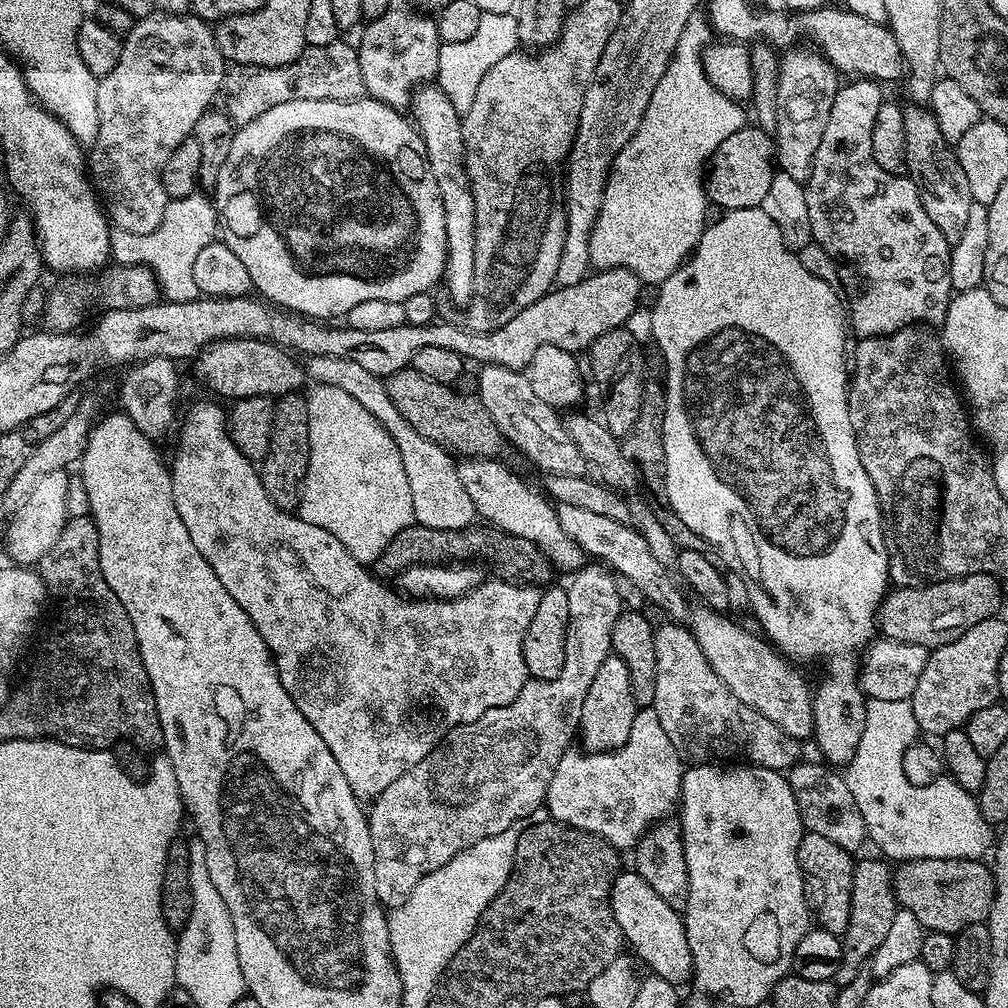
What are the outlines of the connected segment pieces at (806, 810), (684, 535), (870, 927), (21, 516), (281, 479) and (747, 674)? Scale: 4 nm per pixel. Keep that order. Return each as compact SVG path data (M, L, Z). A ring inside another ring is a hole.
M801 762L788 769L786 773L794 790L794 798L798 802L800 817L807 831L822 834L822 838L830 838L830 842L855 853L856 848L862 847L868 840L866 822L862 820L862 810L858 810L858 802L854 802L854 794L850 794L847 779L841 773L839 776L836 773L839 771L835 767L824 762L819 763Z
M649 379L645 383L638 422L634 422L630 434L623 436L622 443L626 458L630 458L630 462L636 468L642 484L648 487L648 496L646 495L648 507L652 509L654 518L658 518L662 530L666 530L666 534L670 534L670 538L676 544L677 549L700 551L705 554L711 553L713 551L712 544L706 542L706 538L702 538L702 534L694 534L694 530L690 530L690 526L686 526L686 522L682 522L682 518L678 518L678 514L672 509L668 501L666 486L664 485L666 446L664 445L664 384L661 381Z
M879 859L855 861L856 869L852 875L850 896L850 926L846 926L842 937L844 965L838 970L835 978L835 983L840 986L855 982L856 967L859 964L867 965L871 961L874 950L878 950L878 946L884 941L886 933L890 931L890 926L894 922L894 914L898 907L894 872L887 859Z
M67 471L46 474L46 478L38 481L38 486L30 490L26 502L18 506L18 510L7 521L4 532L4 548L13 565L36 566L41 558L58 542L58 534L62 534L64 523L70 519L67 512L67 488L70 476Z
M289 392L275 401L270 430L270 450L262 461L260 481L270 498L283 512L295 513L300 506L306 470L310 462L308 401L300 392Z
M705 606L697 607L693 607L690 612L690 621L692 620L690 631L692 637L698 642L698 646L702 646L702 654L706 654L706 662L710 662L714 674L718 674L718 678L722 678L722 682L726 682L726 686L730 686L730 690L734 690L734 695L742 698L742 702L746 702L750 710L758 710L762 718L770 718L770 722L774 722L778 730L790 734L790 738L801 742L807 741L807 736L809 739L813 735L812 727L814 726L812 713L814 692L810 684L808 688L807 682L791 668L793 665L761 635L754 636L750 631L735 624L724 612L716 612Z

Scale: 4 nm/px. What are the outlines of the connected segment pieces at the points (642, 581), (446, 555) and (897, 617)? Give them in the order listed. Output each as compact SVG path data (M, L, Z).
M556 504L555 510L562 530L566 530L566 534L570 534L570 538L574 538L574 542L579 548L589 557L607 565L617 577L632 583L644 595L645 601L649 605L657 604L668 615L665 617L676 622L683 621L689 615L690 604L684 601L685 589L683 587L680 589L676 585L677 577L669 569L664 568L662 562L658 562L658 558L654 558L654 554L650 554L650 550L646 546L646 538L642 538L635 527L614 522L614 518L605 518L575 506Z
M413 522L406 530L394 534L390 546L378 554L374 565L377 577L399 577L408 568L417 568L427 564L455 564L457 562L480 562L488 560L495 575L501 580L508 580L511 584L530 584L533 586L548 586L553 583L554 569L551 562L534 546L534 542L526 542L526 538L518 538L509 532L502 532L499 528L469 526L458 530L430 530L430 526L422 526Z
M981 572L922 588L897 587L880 604L878 628L889 640L914 642L914 646L935 650L946 646L946 642L954 642L954 638L962 638L970 626L993 619L999 613L996 611L1000 608L1000 595L1000 581Z

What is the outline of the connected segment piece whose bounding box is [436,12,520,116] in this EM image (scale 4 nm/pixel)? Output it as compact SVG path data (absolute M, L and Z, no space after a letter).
M481 12L478 20L478 29L473 37L463 42L446 43L440 45L438 56L437 86L450 100L454 110L461 116L470 110L475 95L478 94L479 83L483 75L490 70L495 63L506 58L507 54L517 51L520 46L518 38L518 22L515 13L494 14L493 12Z

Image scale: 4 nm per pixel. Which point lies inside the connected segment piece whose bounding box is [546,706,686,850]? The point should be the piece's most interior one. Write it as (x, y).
(618, 795)

